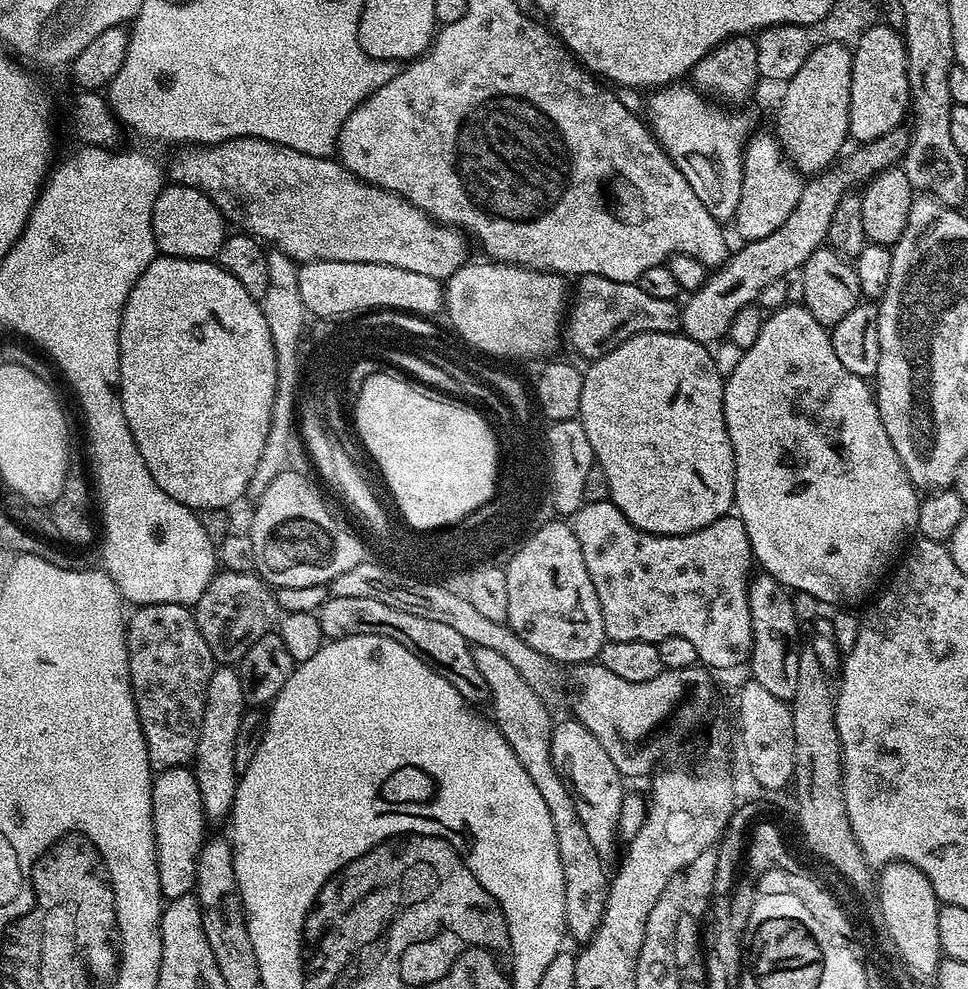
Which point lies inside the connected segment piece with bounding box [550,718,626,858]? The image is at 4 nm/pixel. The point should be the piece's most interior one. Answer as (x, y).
(596, 785)

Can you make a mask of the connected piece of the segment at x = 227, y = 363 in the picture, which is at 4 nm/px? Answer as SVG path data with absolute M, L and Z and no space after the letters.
M157 255L150 266L146 266L138 282L134 282L134 290L130 290L130 298L126 298L126 306L120 319L120 401L126 414L126 422L130 426L130 434L134 434L138 454L146 458L146 470L150 470L154 482L158 482L158 486L162 486L162 490L166 490L170 498L193 510L201 510L227 509L235 500L239 501L243 497L250 482L250 474L254 474L254 466L258 466L258 458L262 458L262 446L266 446L266 434L270 430L278 372L278 358L274 354L276 343L270 338L270 326L266 326L264 311L258 301L246 294L242 282L238 282L238 278L220 267L219 263Z

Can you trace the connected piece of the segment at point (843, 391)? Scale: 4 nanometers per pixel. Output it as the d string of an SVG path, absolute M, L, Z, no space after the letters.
M788 302L775 309L770 316L772 317L761 326L760 333L753 338L752 345L745 350L744 357L733 366L732 373L727 373L724 381L724 417L736 467L734 508L746 526L755 563L759 567L761 564L764 567L761 569L767 575L774 577L793 593L812 594L821 605L848 604L851 600L862 599L879 582L880 572L889 571L888 563L897 559L896 551L903 546L908 532L917 531L921 497L916 485L906 474L894 446L890 446L890 438L886 435L886 426L882 426L876 397L869 381L863 376L852 376L850 370L846 370L846 366L838 362L829 329L822 327L814 314L810 314L810 310L800 302Z

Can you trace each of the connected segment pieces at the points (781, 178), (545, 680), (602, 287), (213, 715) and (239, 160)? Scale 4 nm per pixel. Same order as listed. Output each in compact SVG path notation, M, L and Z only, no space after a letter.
M771 131L758 132L749 135L748 143L744 146L744 177L734 217L736 232L744 242L774 234L774 230L778 230L778 226L782 226L782 222L794 214L794 206L798 206L806 183L805 177L784 155L775 135Z
M365 564L364 567L356 567L356 571L347 571L346 574L338 574L330 585L331 595L338 598L374 598L377 602L386 602L386 606L394 606L394 610L406 610L406 614L418 614L418 618L434 618L434 622L443 622L458 630L468 639L469 644L481 648L490 646L490 650L498 650L502 658L506 658L513 664L514 670L526 678L530 690L541 694L548 691L556 684L557 665L547 656L538 654L527 642L516 634L513 628L507 624L493 622L484 617L478 609L468 600L467 596L459 596L452 591L442 590L441 587L424 587L424 584L413 583L412 580L401 579L401 575L389 575L373 565Z
M582 276L575 281L576 293L571 293L570 307L566 312L566 336L568 332L568 344L580 356L585 356L585 361L591 362L599 356L604 356L610 350L614 350L622 342L634 338L638 334L647 332L680 332L681 305L675 299L654 298L647 295L639 288L638 284L626 282L614 282L610 278L601 276Z
M232 666L213 667L212 677L206 686L206 702L194 757L194 771L198 790L202 794L205 821L229 819L238 779L234 766L234 737L238 734L238 722L242 722L245 711L244 687L239 671Z
M249 136L221 144L184 146L177 152L180 153L166 164L167 175L175 183L202 190L202 194L214 202L229 225L237 224L240 227L237 229L255 236L277 252L285 252L291 260L385 264L410 270L413 274L426 274L441 282L447 281L448 277L469 263L469 241L459 228L439 224L421 208L405 200L399 192L387 192L375 184L359 180L335 159L302 154L293 148Z

